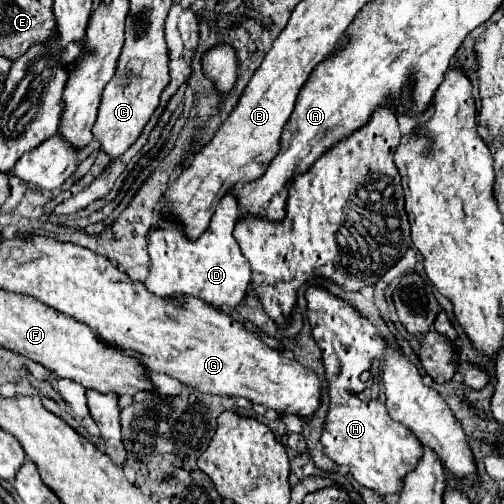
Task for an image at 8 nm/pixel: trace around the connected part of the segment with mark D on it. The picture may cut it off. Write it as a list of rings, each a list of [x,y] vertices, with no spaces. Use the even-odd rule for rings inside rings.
[[[229,192],[217,204],[207,232],[203,232],[195,242],[187,240],[183,230],[175,222],[165,222],[165,228],[151,230],[147,244],[151,264],[149,276],[143,282],[145,288],[155,296],[167,300],[183,300],[185,296],[195,296],[217,308],[235,308],[237,304],[241,304],[251,280],[251,272],[249,262],[245,262],[245,256],[241,254],[241,248],[233,238],[235,222],[237,200],[233,200],[233,192]]]

